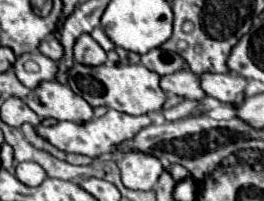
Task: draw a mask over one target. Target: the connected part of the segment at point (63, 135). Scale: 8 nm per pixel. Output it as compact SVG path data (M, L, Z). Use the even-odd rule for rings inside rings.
M107 110L107 114L93 118L89 122L57 122L55 126L35 126L35 132L45 138L49 144L53 144L59 150L65 152L75 152L75 154L85 154L85 156L101 156L101 154L109 154L109 152L117 152L117 148L131 140L141 128L149 126L151 118L147 114L139 114L139 116L131 116L125 112L117 112L117 110Z

